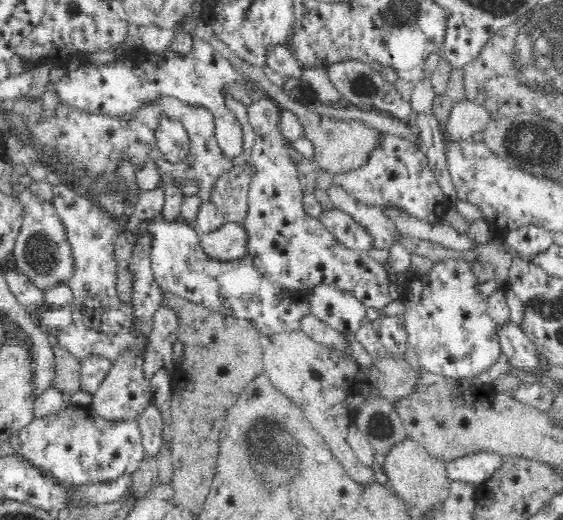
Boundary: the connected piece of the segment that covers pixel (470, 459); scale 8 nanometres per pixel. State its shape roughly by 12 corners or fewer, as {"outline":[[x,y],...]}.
{"outline":[[494,451],[447,462],[449,479],[481,484],[504,463]]}

